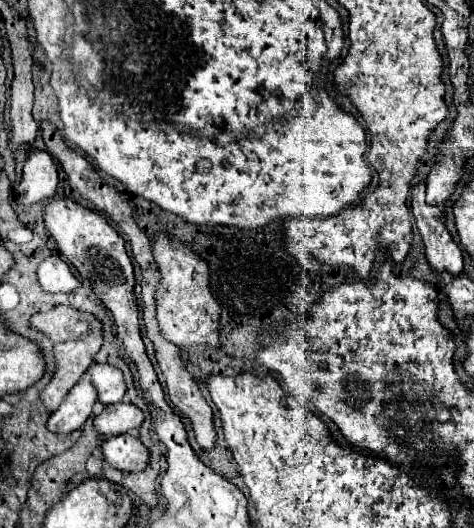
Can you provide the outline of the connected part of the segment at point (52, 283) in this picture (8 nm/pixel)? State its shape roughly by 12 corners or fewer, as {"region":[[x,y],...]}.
{"region":[[59,256],[43,260],[37,276],[45,292],[73,292],[81,282]]}

